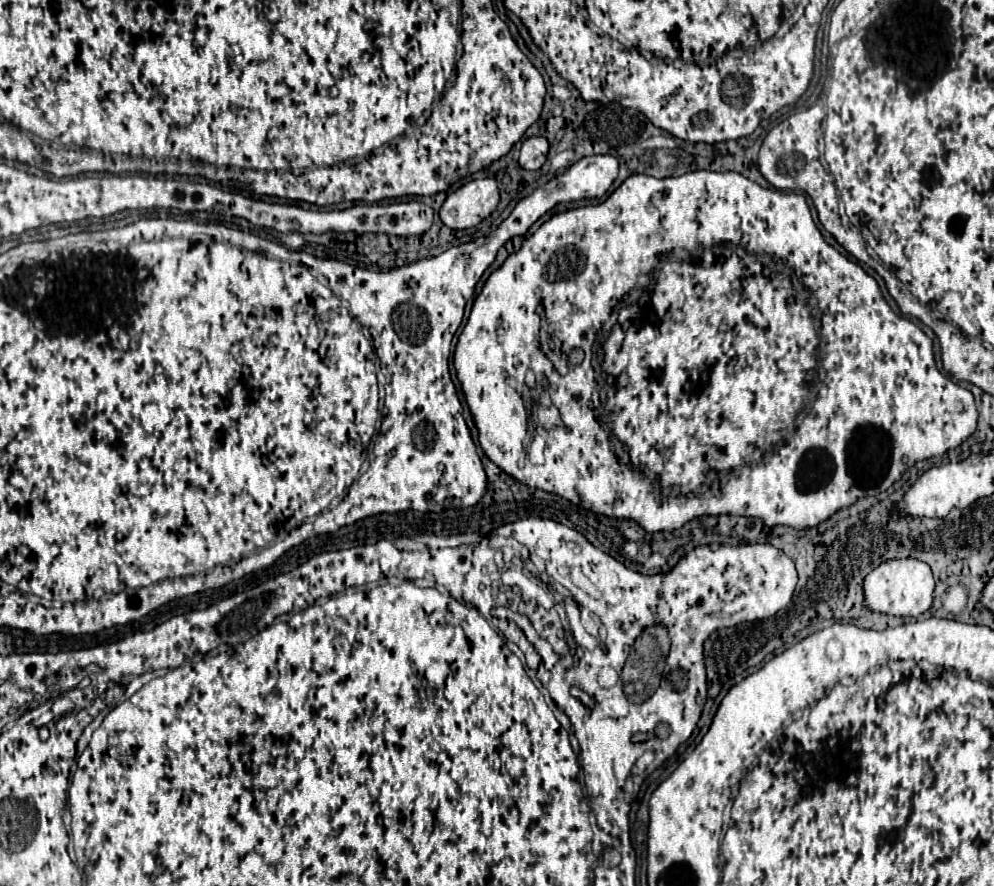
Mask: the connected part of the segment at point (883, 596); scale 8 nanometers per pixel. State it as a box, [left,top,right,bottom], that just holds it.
[865,559,935,617]

